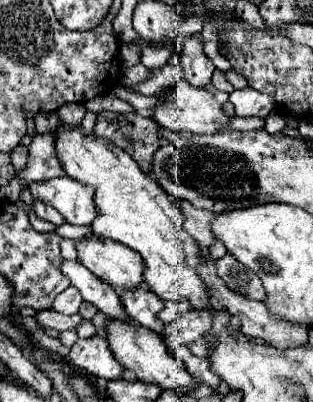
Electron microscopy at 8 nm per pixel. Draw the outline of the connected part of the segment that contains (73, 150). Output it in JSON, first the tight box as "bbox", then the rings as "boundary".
{"bbox":[56,128,212,308],"boundary":[[[58,128],[56,130],[56,150],[58,150],[58,158],[62,162],[64,172],[78,180],[84,186],[90,186],[94,190],[94,206],[98,210],[96,220],[92,222],[92,228],[96,230],[98,236],[104,238],[112,238],[132,250],[136,250],[144,264],[146,264],[146,272],[144,272],[144,280],[148,282],[150,290],[154,294],[158,294],[158,298],[162,300],[176,300],[178,298],[186,298],[190,300],[190,304],[194,308],[212,308],[210,306],[210,298],[208,298],[208,290],[204,290],[204,282],[196,276],[196,262],[198,262],[198,244],[194,242],[192,236],[188,236],[182,228],[182,220],[184,216],[180,214],[180,208],[168,198],[168,194],[144,172],[138,170],[136,162],[132,162],[132,158],[128,158],[128,154],[124,154],[122,150],[116,150],[116,146],[112,146],[110,142],[92,138],[92,136],[84,136],[80,132],[80,128]]]}

